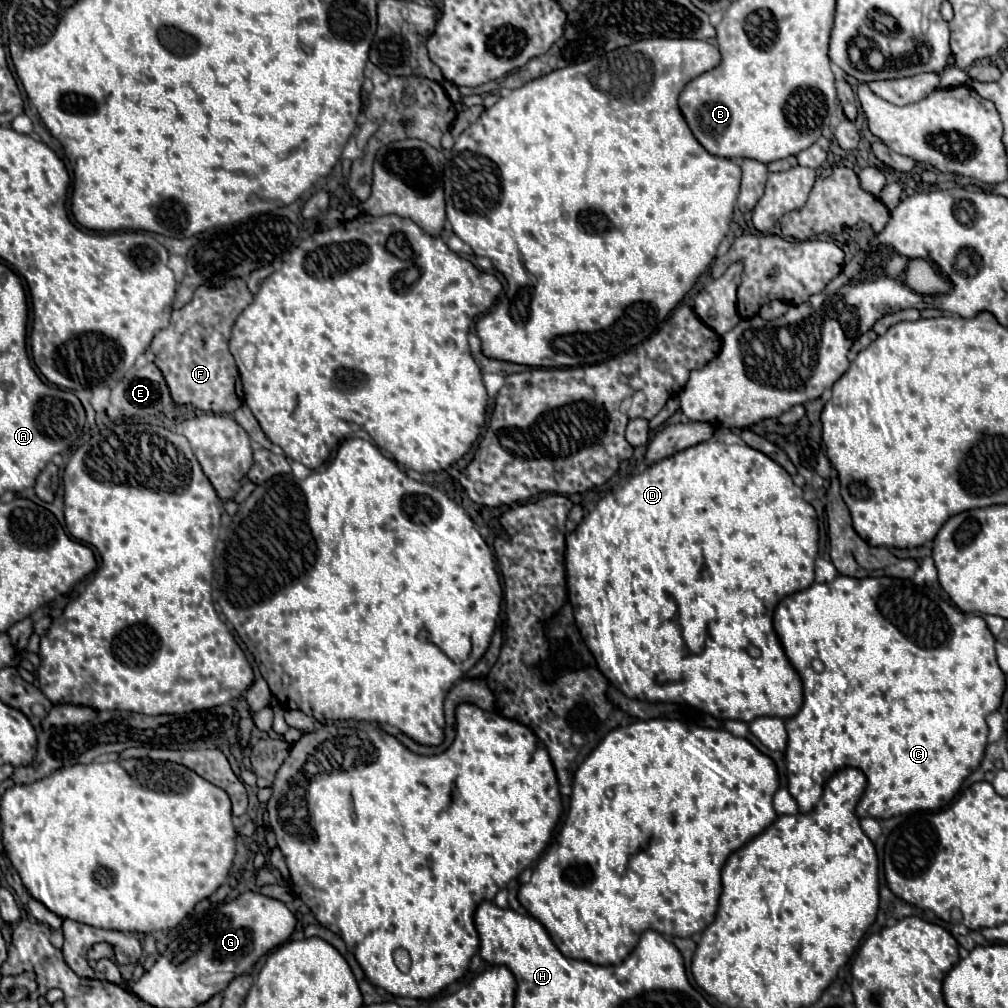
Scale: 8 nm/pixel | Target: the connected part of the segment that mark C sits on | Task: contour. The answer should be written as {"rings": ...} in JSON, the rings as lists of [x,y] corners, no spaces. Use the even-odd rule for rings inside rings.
{"rings":[[[838,576],[832,582],[824,582],[824,584],[812,584],[810,588],[796,592],[792,596],[786,596],[776,612],[774,612],[774,630],[784,646],[784,652],[788,656],[788,660],[792,662],[792,666],[796,668],[796,672],[802,678],[804,684],[804,704],[800,708],[798,714],[794,714],[792,718],[786,718],[786,732],[788,732],[788,748],[786,748],[786,768],[788,768],[788,792],[794,796],[794,800],[798,802],[800,812],[810,812],[818,798],[822,796],[822,788],[824,782],[828,780],[828,776],[844,766],[852,766],[864,772],[868,786],[864,790],[864,796],[860,798],[858,804],[858,818],[892,818],[898,814],[906,814],[906,812],[914,812],[914,810],[934,810],[940,808],[944,804],[948,804],[948,800],[952,800],[964,778],[974,772],[984,756],[984,748],[986,748],[986,736],[988,736],[988,726],[986,726],[986,714],[994,712],[1000,706],[1000,698],[1004,692],[1004,672],[1000,670],[998,662],[996,662],[996,654],[994,654],[994,636],[988,632],[986,622],[982,616],[968,616],[964,612],[954,610],[940,594],[934,594],[932,590],[918,590],[916,586],[912,586],[910,582],[902,582],[902,580],[892,580],[892,578],[848,578],[848,576]],[[814,658],[820,658],[824,662],[824,670],[822,672],[814,672],[810,662]]]}

